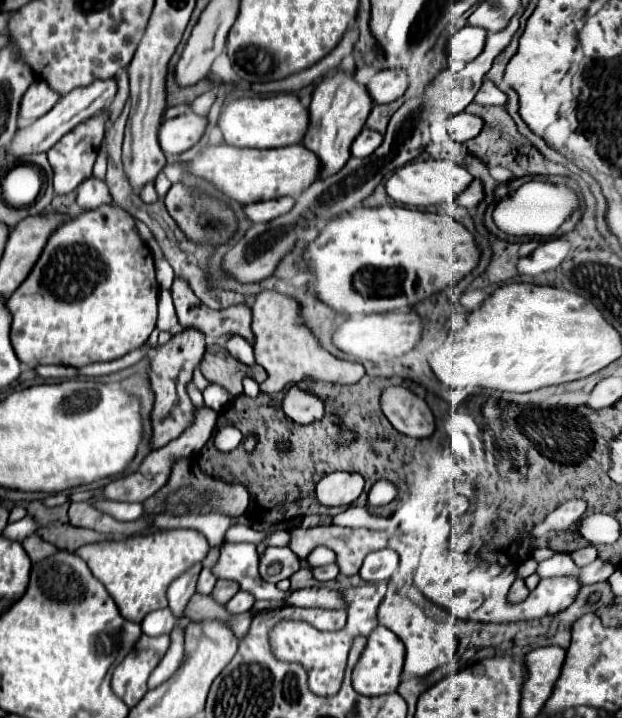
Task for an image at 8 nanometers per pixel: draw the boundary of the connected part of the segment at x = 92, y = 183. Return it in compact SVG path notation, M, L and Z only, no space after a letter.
M90 176L88 180L84 180L84 182L78 186L76 202L78 202L80 208L92 210L92 208L98 208L100 204L108 204L108 202L112 202L112 200L110 200L110 192L108 192L108 188L106 188L106 182L100 180L100 178Z

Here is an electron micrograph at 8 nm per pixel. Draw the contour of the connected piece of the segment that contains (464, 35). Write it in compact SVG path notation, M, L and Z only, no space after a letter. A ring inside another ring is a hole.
M466 24L460 32L456 32L448 42L452 72L462 70L468 62L480 56L480 52L484 50L484 44L486 44L486 30L480 26Z

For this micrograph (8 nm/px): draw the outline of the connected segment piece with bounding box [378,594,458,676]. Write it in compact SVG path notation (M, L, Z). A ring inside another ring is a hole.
M386 594L384 600L378 606L378 620L382 626L390 628L406 646L406 660L404 660L404 674L414 676L426 676L428 672L444 666L448 660L452 660L458 638L446 630L444 624L428 618L422 608L418 608L414 602L410 602L406 596L400 594Z

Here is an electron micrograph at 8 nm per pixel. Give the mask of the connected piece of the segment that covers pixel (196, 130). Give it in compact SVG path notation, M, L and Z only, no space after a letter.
M192 110L178 118L164 120L158 134L162 152L170 156L170 154L182 154L190 150L194 144L200 142L200 138L206 132L206 126L208 126L208 118L198 116Z

